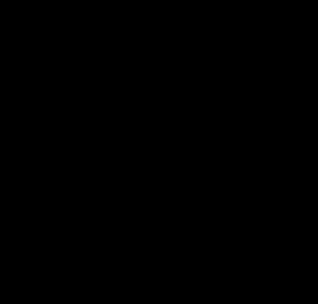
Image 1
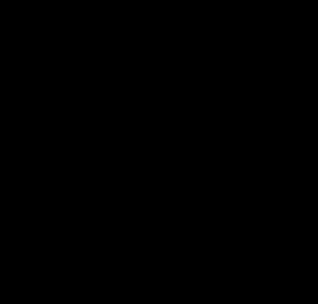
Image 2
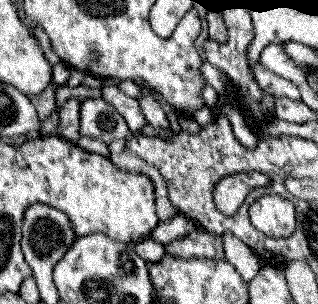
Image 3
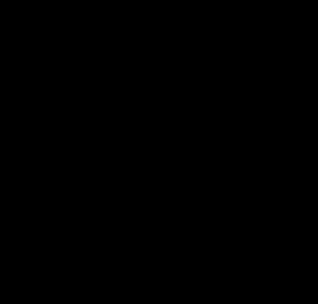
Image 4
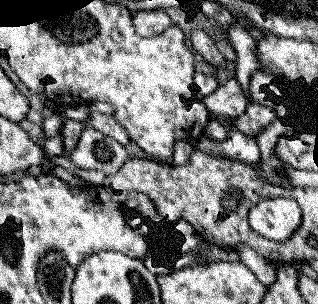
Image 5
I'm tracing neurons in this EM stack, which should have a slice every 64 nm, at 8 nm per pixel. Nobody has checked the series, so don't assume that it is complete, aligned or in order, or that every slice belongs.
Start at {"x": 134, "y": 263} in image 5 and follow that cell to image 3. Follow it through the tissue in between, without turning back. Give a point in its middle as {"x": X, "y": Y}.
{"x": 111, "y": 280}

